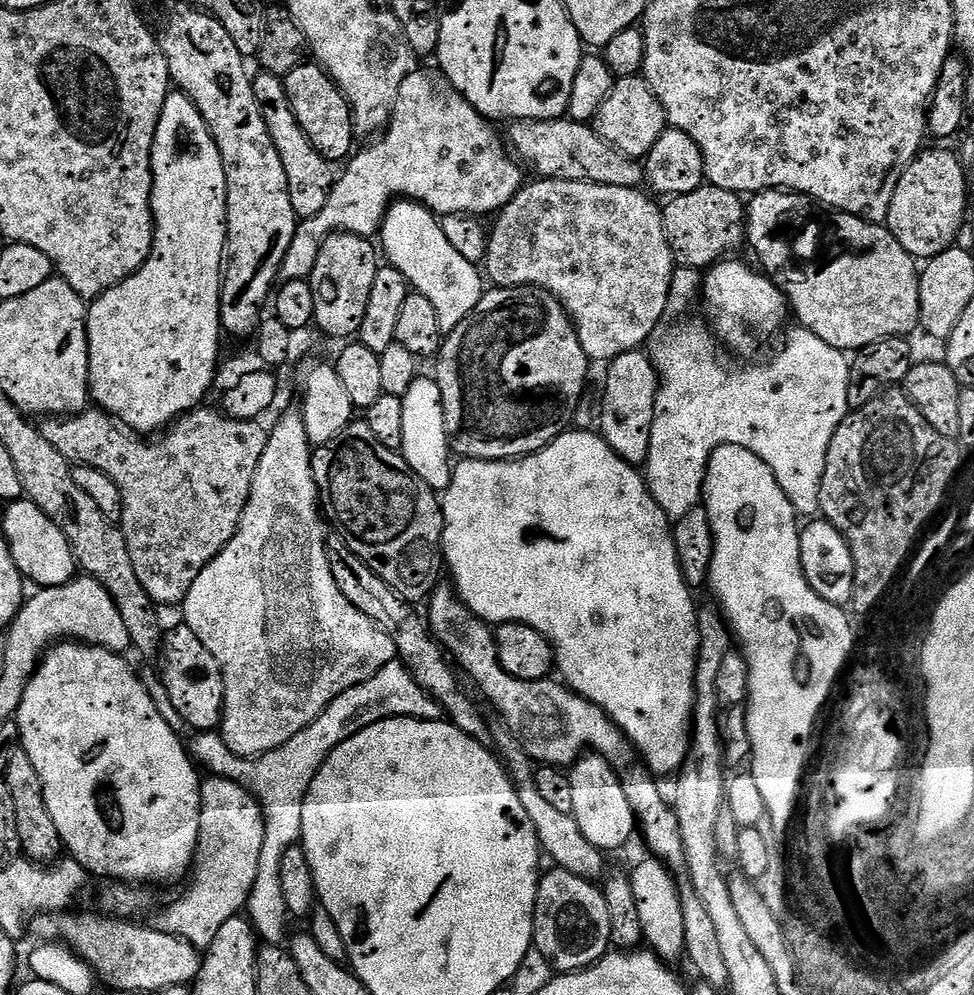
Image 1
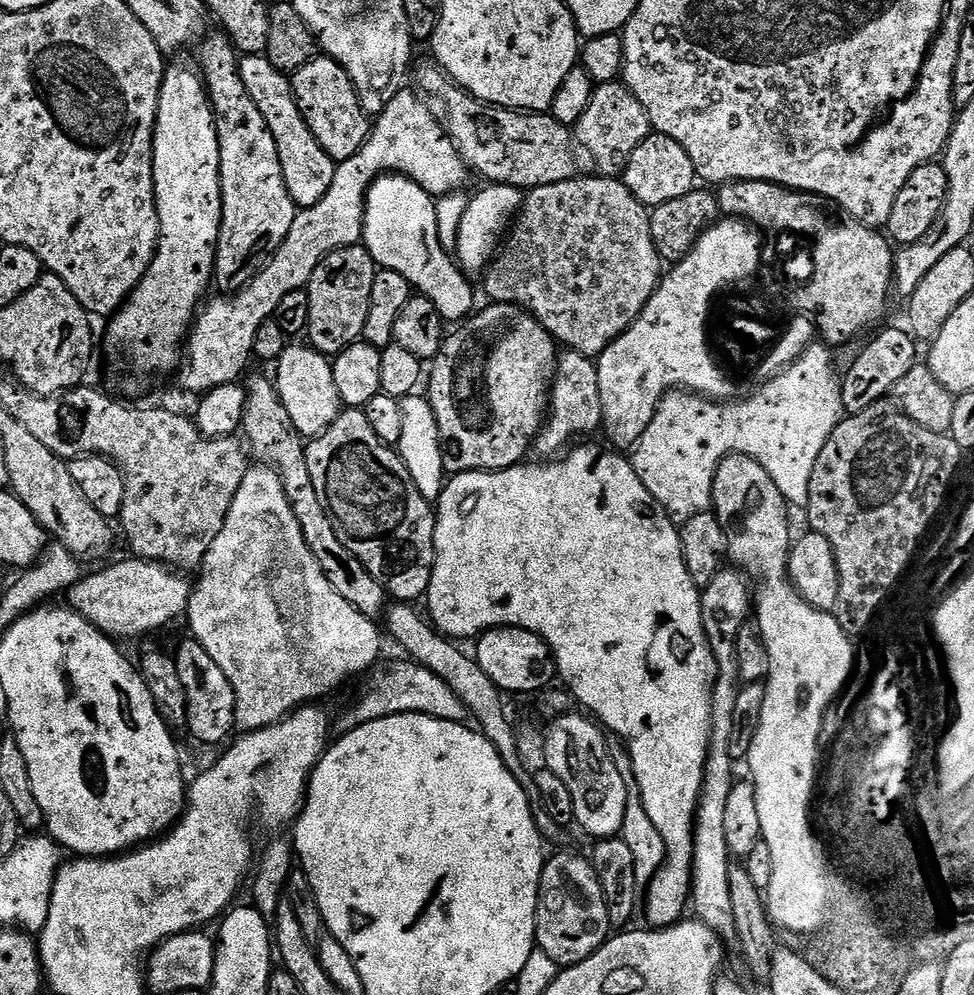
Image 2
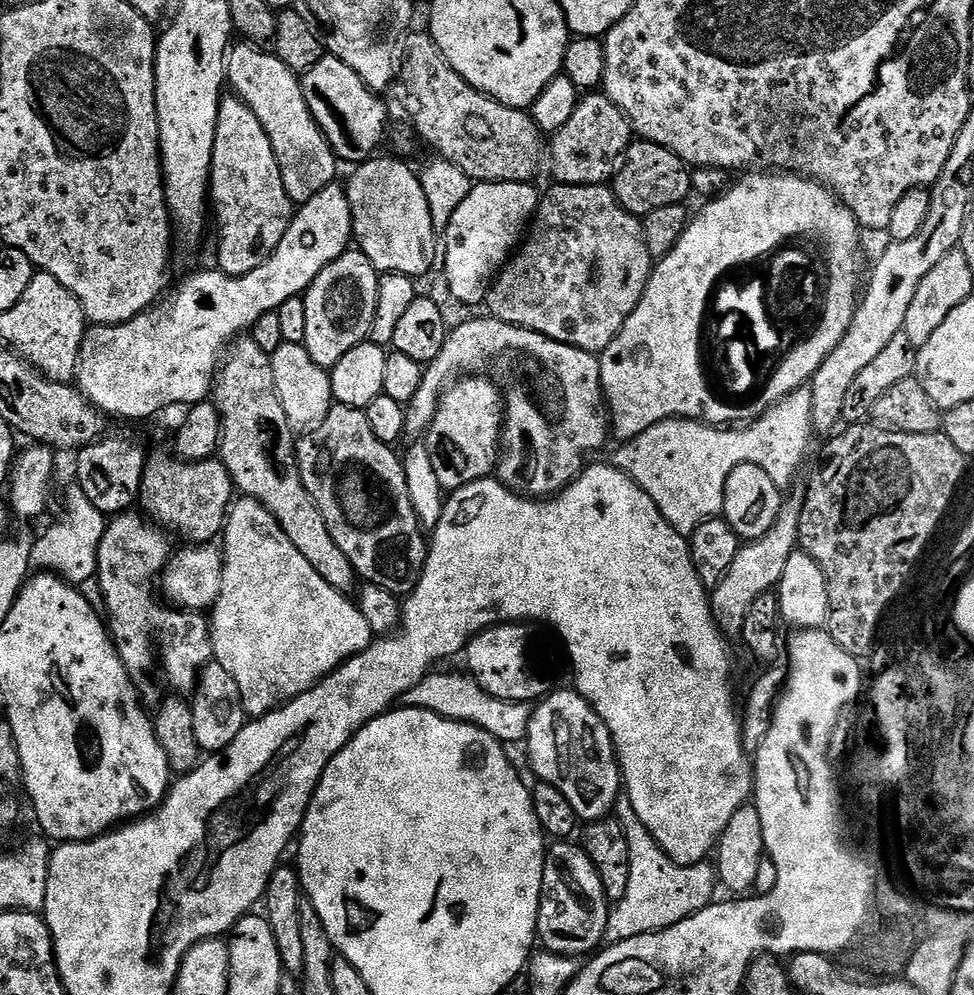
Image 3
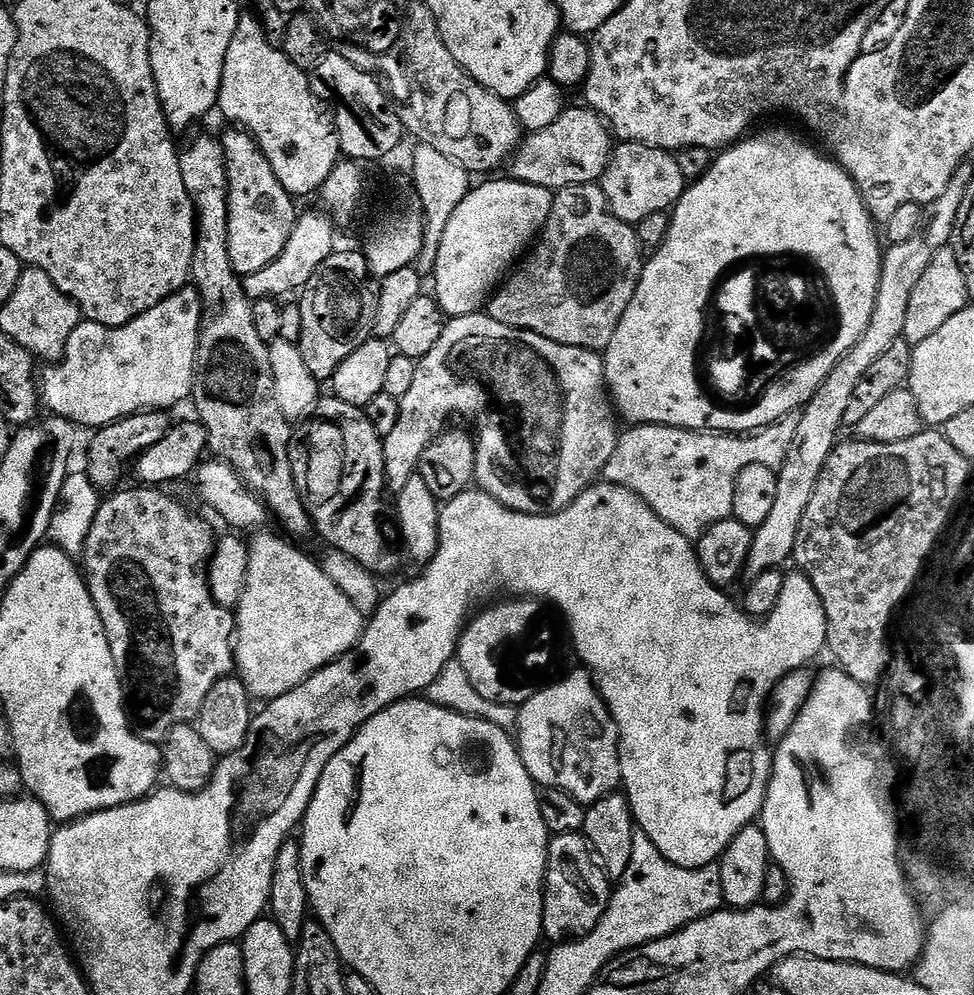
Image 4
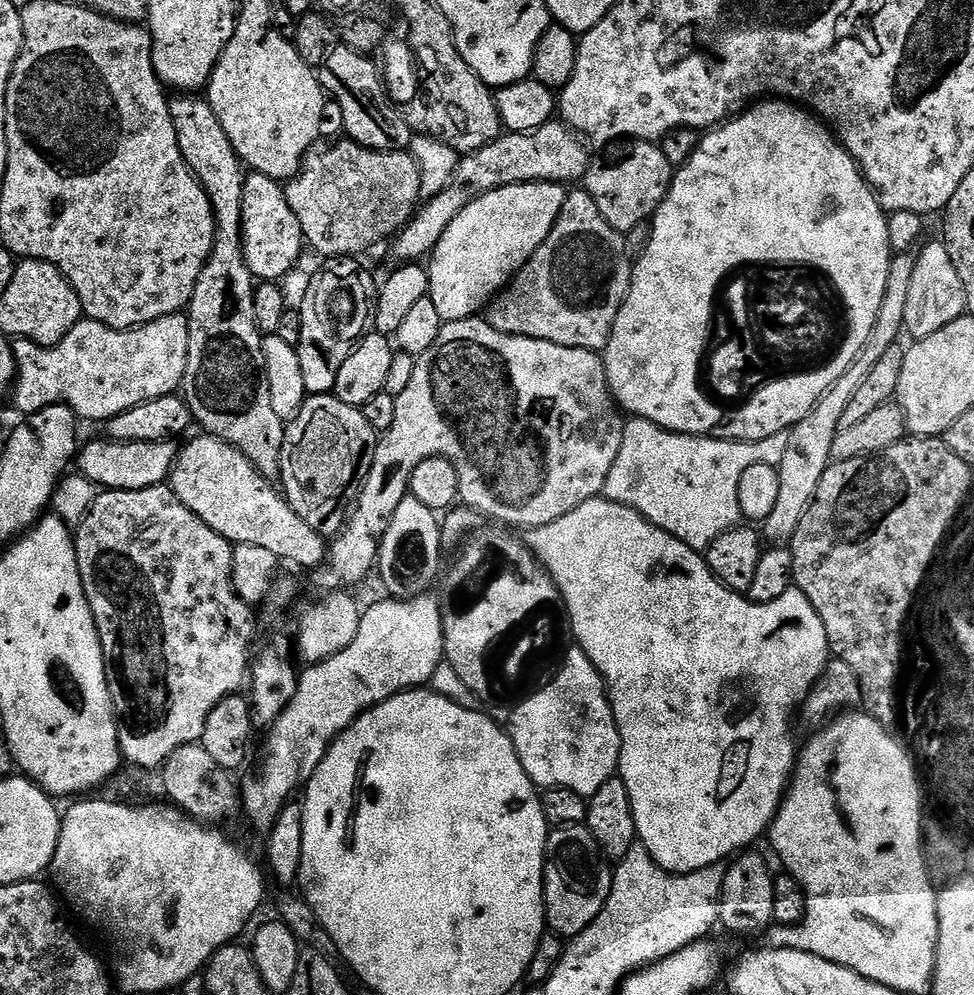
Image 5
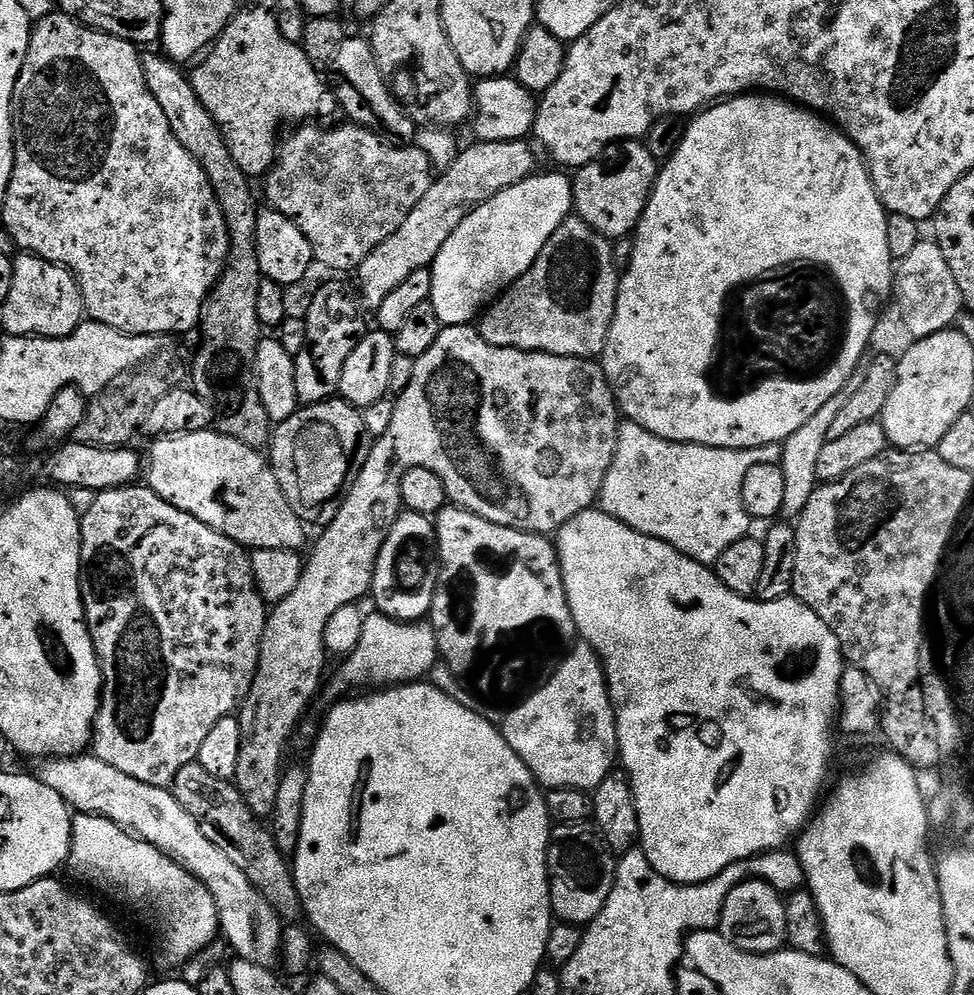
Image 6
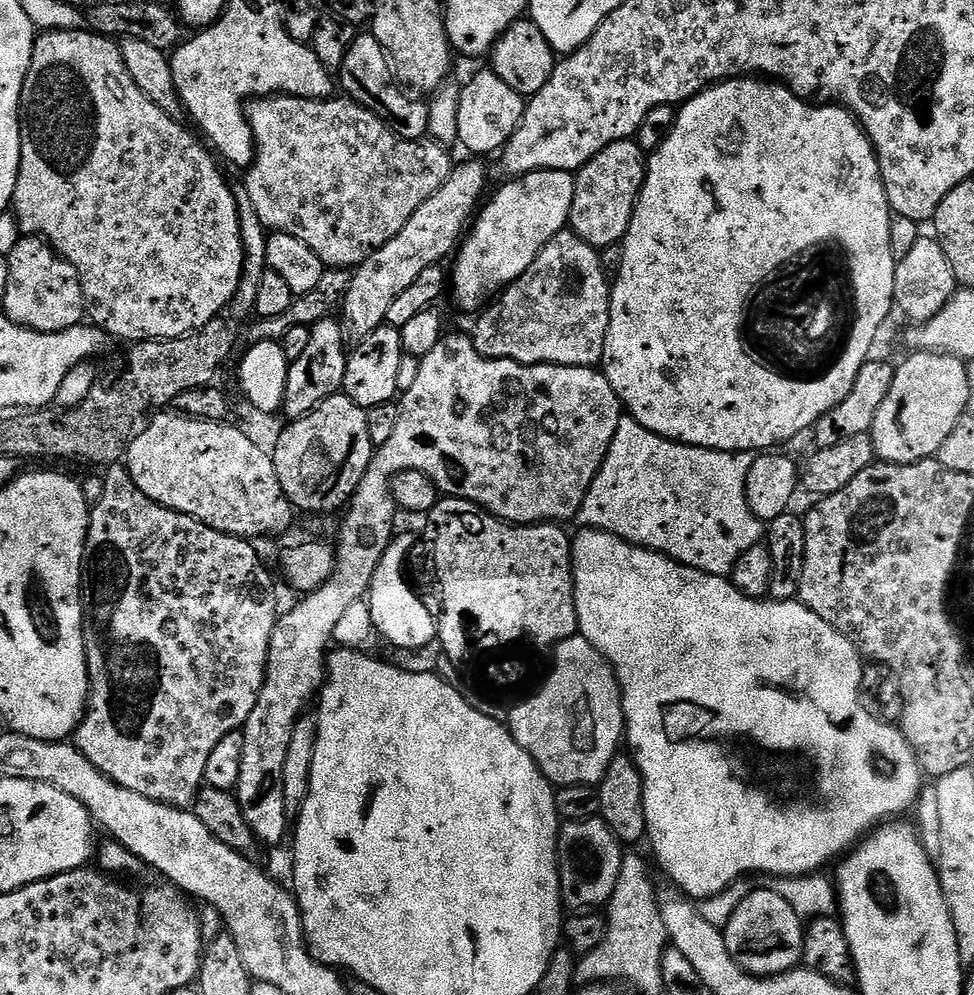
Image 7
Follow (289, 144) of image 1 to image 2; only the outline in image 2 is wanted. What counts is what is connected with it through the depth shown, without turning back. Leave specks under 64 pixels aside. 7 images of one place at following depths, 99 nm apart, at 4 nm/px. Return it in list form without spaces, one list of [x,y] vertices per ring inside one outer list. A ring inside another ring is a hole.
[[[267,55],[244,56],[240,60],[240,77],[250,98],[254,98],[254,106],[258,106],[258,110],[262,110],[262,118],[266,118],[274,146],[278,146],[278,162],[282,162],[282,178],[286,182],[286,190],[290,190],[290,198],[300,210],[318,206],[334,182],[337,161],[331,160],[326,150],[318,146],[318,138],[310,134],[310,126],[306,126],[292,93],[291,79],[279,72],[268,61]]]

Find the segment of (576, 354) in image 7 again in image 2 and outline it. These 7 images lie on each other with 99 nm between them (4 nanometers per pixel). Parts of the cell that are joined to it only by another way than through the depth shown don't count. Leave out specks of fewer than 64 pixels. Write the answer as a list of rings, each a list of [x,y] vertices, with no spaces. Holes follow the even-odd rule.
[[[599,174],[592,176],[577,175],[575,180],[566,182],[554,182],[550,186],[538,186],[531,189],[525,195],[524,205],[520,207],[520,214],[516,217],[507,237],[506,243],[499,249],[498,255],[488,265],[483,273],[484,292],[489,301],[498,304],[516,304],[531,312],[537,320],[543,324],[546,331],[563,345],[565,349],[579,352],[582,356],[598,358],[630,325],[640,317],[650,298],[660,286],[662,271],[660,272],[660,260],[662,253],[656,247],[652,237],[652,218],[649,209],[624,184],[623,179],[609,178]]]

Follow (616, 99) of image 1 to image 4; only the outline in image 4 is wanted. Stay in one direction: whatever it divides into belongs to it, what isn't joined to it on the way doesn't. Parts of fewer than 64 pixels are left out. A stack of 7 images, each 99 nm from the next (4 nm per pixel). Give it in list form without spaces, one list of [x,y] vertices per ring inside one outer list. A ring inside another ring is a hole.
[[[587,106],[580,108],[565,107],[564,112],[546,130],[529,132],[521,139],[516,153],[511,158],[511,179],[518,182],[526,182],[530,186],[542,186],[559,190],[566,186],[578,186],[579,184],[594,184],[603,176],[606,166],[612,157],[614,147],[614,136],[610,131],[605,119],[599,112]]]

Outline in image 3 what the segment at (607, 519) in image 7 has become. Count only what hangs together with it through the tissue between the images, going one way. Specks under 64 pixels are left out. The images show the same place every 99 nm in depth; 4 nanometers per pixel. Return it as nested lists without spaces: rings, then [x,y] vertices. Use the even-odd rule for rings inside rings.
[[[800,387],[796,392],[791,392],[786,398],[782,398],[777,404],[765,407],[757,415],[756,419],[751,421],[747,426],[713,426],[698,420],[663,420],[654,426],[650,426],[650,430],[646,430],[642,434],[638,434],[632,440],[625,440],[619,445],[620,449],[616,452],[614,463],[617,468],[630,477],[635,484],[638,485],[646,494],[650,494],[650,498],[654,502],[654,506],[658,506],[658,510],[662,514],[662,518],[666,518],[666,522],[670,522],[670,526],[674,526],[674,530],[685,534],[691,534],[695,528],[702,522],[707,520],[715,520],[723,513],[724,495],[726,494],[726,478],[730,478],[730,474],[739,464],[753,464],[762,470],[766,470],[766,474],[770,474],[770,482],[774,482],[774,486],[778,486],[782,490],[788,490],[788,487],[796,480],[796,475],[800,472],[800,467],[804,464],[804,459],[808,456],[808,447],[812,444],[812,436],[814,437],[814,429],[812,426],[812,393],[807,387]]]

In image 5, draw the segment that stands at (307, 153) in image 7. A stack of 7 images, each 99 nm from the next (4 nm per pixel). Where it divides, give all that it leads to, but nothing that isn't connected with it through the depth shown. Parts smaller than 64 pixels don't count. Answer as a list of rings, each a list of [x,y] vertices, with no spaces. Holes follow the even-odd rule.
[[[347,138],[341,144],[325,152],[313,150],[304,158],[304,166],[293,180],[287,181],[284,193],[290,210],[302,226],[307,247],[323,258],[356,258],[367,248],[380,244],[384,239],[395,237],[416,215],[422,197],[422,178],[418,174],[418,162],[414,162],[411,151],[375,152]]]

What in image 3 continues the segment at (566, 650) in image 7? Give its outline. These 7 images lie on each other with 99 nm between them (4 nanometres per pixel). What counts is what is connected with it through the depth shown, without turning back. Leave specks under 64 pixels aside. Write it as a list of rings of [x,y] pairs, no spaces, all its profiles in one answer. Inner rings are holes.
[[[568,688],[562,689],[561,692],[549,691],[548,695],[532,708],[526,739],[528,760],[536,767],[539,779],[543,783],[554,786],[562,790],[562,794],[566,794],[566,799],[570,801],[570,806],[574,806],[581,821],[602,820],[615,809],[616,802],[622,795],[620,761],[616,758],[616,748],[612,744],[612,735],[604,724],[604,719],[581,698],[579,692]]]

